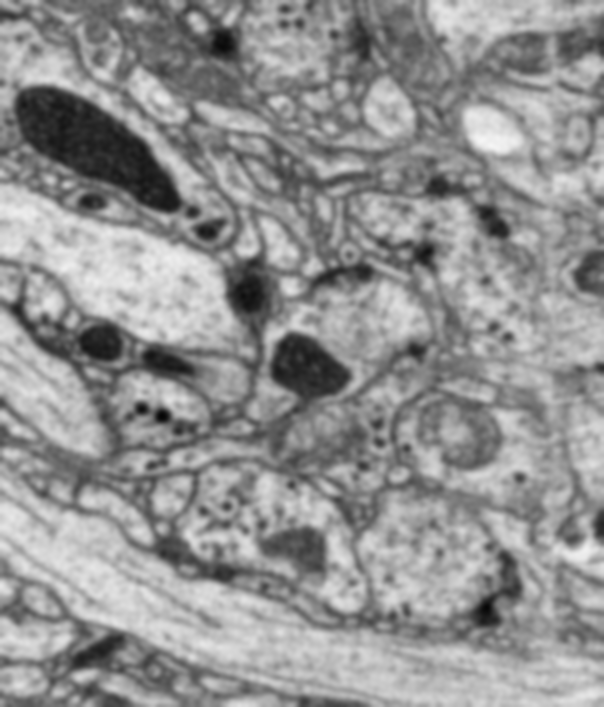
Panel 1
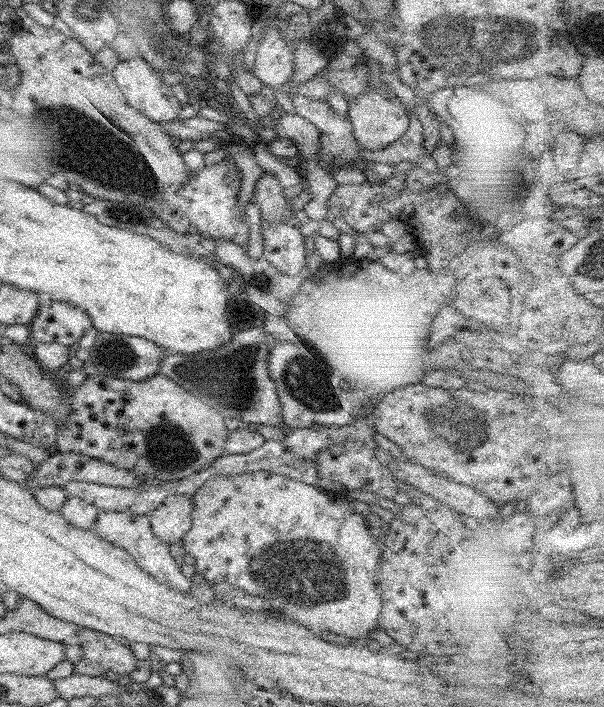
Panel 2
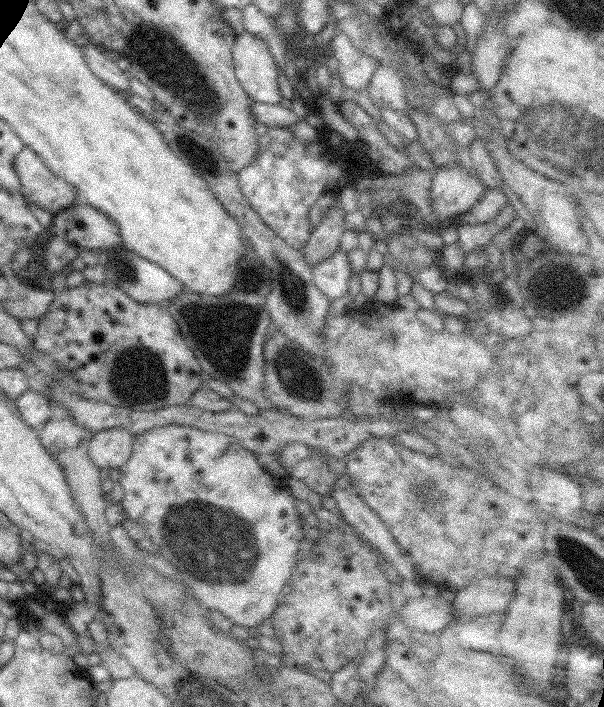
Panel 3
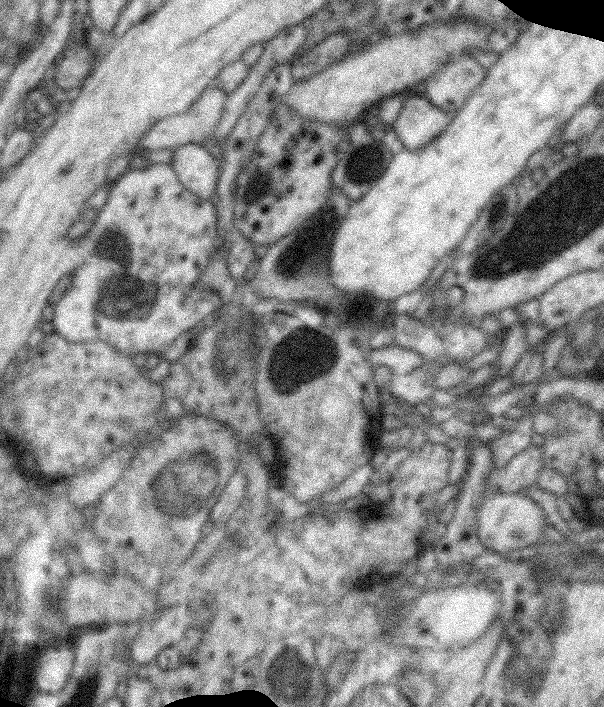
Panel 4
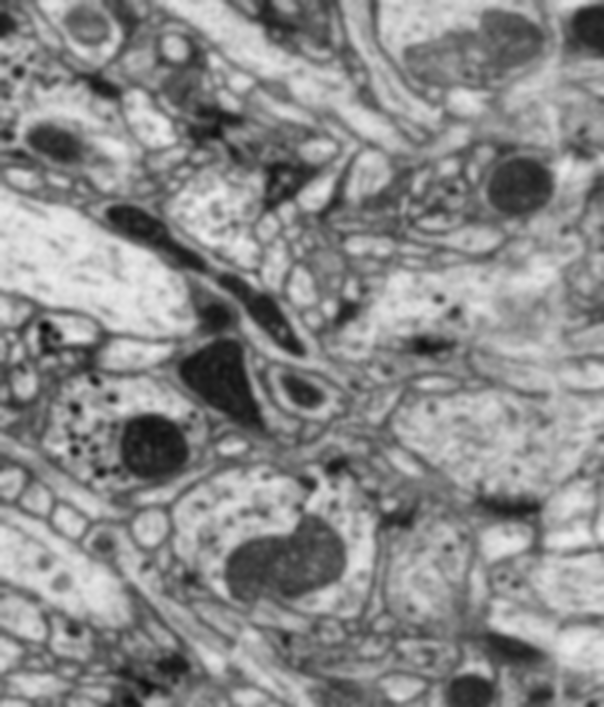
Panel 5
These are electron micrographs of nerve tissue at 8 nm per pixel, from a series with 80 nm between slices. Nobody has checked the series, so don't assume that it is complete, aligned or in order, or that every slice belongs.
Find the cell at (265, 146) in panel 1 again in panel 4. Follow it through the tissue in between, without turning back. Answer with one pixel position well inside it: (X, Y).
(514, 345)

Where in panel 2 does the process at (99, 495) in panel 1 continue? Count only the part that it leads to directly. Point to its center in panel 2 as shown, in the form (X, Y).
(124, 529)

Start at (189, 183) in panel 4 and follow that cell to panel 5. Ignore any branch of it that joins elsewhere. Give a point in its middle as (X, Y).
(151, 527)

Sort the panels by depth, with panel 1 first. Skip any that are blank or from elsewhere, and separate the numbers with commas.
1, 4, 2, 3, 5

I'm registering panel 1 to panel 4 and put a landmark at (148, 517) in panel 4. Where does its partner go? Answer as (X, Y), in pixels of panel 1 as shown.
(507, 460)

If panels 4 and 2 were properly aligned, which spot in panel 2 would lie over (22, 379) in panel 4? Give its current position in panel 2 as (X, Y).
(431, 638)

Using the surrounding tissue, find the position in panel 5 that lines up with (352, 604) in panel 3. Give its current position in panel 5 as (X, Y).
(446, 556)

